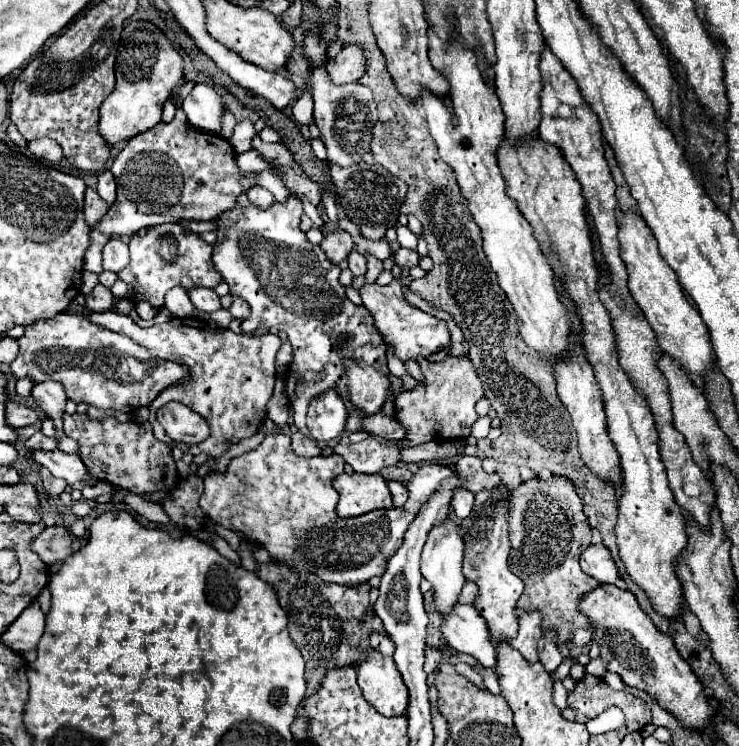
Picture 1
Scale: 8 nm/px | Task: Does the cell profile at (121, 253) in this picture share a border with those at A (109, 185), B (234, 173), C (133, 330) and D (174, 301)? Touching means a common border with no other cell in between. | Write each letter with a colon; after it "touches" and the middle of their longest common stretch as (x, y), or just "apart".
A: apart
B: touches (103, 248)
C: apart
D: apart

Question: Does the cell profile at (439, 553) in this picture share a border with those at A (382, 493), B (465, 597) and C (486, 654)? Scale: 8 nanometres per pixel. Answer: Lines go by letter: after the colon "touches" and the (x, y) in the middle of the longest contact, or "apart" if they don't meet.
A: apart
B: touches (460, 592)
C: touches (450, 611)

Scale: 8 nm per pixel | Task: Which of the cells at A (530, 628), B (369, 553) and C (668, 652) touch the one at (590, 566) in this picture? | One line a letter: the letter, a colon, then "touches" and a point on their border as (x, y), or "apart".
A: apart
B: apart
C: touches (606, 583)

